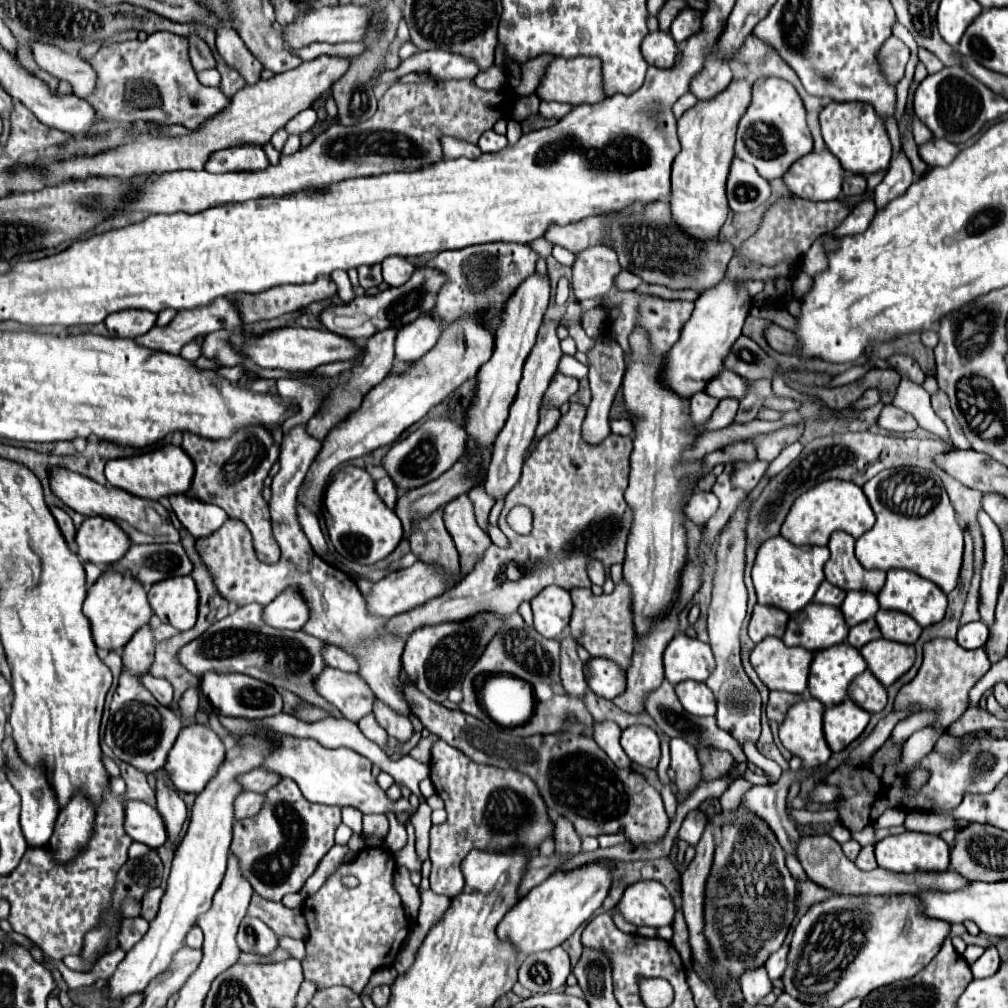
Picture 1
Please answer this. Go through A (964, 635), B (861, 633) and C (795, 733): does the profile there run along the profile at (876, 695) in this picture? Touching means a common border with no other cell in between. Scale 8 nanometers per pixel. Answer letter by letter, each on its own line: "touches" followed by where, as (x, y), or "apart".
A: apart
B: apart
C: apart

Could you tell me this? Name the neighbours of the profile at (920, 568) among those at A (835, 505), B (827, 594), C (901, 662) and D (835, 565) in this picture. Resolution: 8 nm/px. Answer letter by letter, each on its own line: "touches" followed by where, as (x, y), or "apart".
A: touches (871, 509)
B: apart
C: apart
D: touches (861, 564)

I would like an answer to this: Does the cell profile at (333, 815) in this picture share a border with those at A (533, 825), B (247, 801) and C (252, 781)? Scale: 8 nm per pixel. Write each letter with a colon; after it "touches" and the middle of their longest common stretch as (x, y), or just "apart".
A: apart
B: touches (257, 812)
C: touches (273, 786)

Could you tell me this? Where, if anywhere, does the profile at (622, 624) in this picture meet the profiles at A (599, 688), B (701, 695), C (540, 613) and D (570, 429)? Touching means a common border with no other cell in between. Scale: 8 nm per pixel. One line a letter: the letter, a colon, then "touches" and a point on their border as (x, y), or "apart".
A: touches (610, 660)
B: apart
C: touches (571, 611)
D: touches (579, 586)

